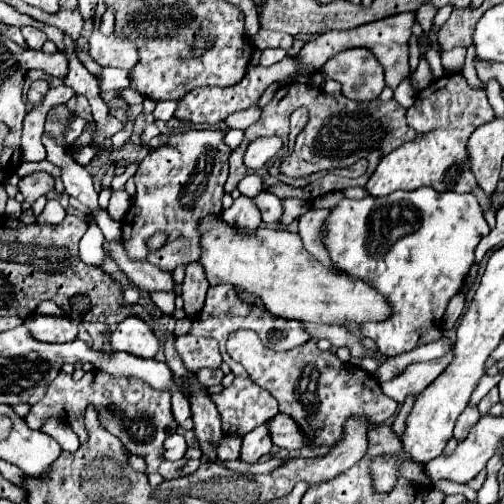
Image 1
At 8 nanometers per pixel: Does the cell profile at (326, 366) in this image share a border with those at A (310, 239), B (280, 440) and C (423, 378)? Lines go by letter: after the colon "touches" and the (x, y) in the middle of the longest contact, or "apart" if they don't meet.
A: apart
B: touches (296, 425)
C: touches (387, 395)

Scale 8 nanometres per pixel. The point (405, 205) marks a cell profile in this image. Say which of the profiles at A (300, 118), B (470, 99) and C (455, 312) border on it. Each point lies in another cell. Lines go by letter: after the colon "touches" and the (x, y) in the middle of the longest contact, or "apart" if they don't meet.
A: apart
B: touches (417, 189)
C: touches (446, 308)

